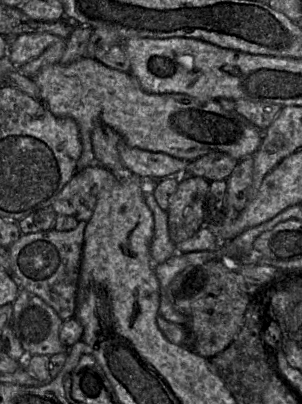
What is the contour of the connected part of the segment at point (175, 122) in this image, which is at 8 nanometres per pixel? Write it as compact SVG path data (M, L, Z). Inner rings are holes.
M82 57L68 65L48 65L33 78L40 91L40 101L57 117L70 117L79 127L82 153L77 162L77 171L96 163L91 133L95 125L103 123L120 135L130 147L150 152L168 154L188 162L219 151L241 161L253 156L259 149L264 131L257 128L236 111L224 109L218 100L200 100L185 94L152 94L145 92L139 81L129 72L112 69L96 59Z

